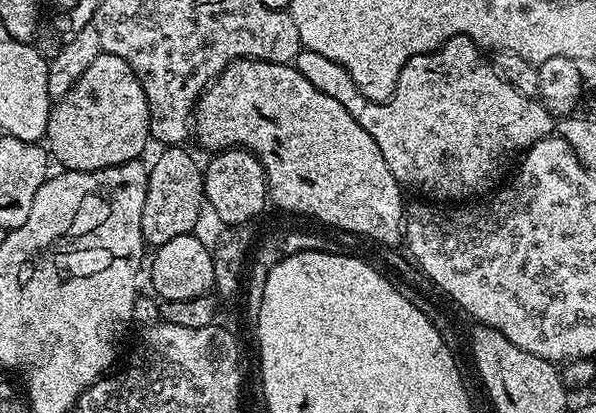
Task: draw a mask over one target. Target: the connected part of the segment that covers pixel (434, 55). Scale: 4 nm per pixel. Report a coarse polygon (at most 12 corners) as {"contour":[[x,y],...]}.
{"contour":[[457,35],[384,103],[298,51],[423,200],[493,192],[556,116]]}

